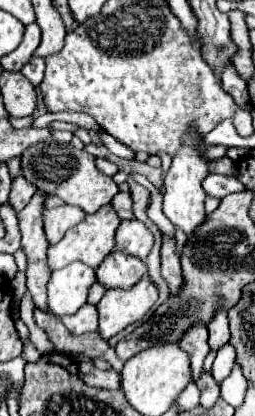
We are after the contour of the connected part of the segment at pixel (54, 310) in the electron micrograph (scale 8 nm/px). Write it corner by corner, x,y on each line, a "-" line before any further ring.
81,262
55,270
47,284
47,312
57,318
75,314
87,302
87,292
93,282
95,270

